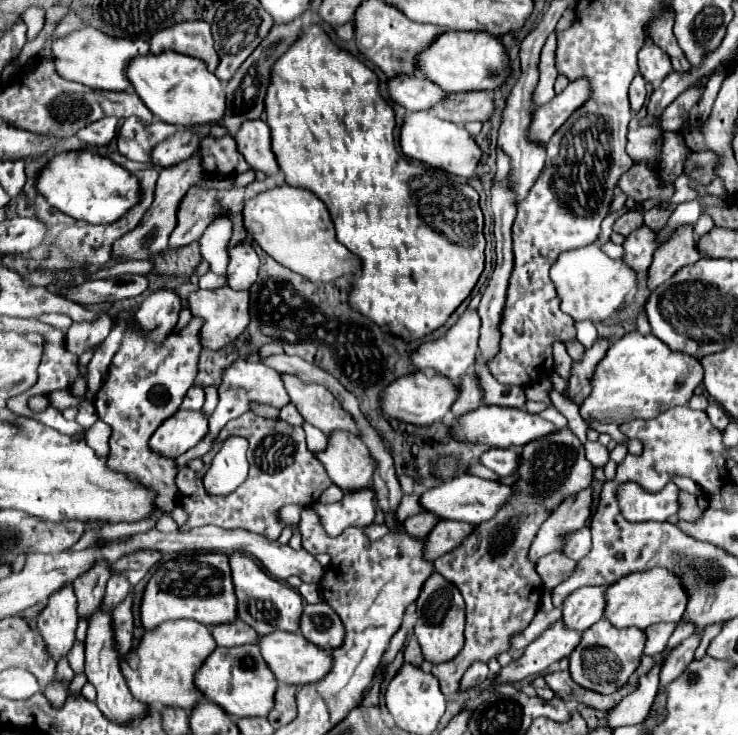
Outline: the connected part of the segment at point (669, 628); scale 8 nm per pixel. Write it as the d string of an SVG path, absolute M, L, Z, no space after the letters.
M658 624L658 626L648 626L646 632L646 646L644 646L644 654L646 656L656 656L662 654L666 650L668 638L674 632L676 624Z

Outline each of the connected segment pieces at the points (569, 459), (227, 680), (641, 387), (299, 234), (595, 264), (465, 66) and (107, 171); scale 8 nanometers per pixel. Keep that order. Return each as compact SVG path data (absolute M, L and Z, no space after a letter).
M568 428L526 444L520 458L520 480L514 484L516 492L510 502L492 520L476 526L474 534L470 534L462 546L434 562L436 572L448 582L454 582L466 602L464 648L450 662L432 666L432 674L438 678L444 696L458 692L460 678L472 662L488 662L498 652L508 650L510 634L524 630L536 616L544 586L538 578L536 562L528 560L530 542L562 498L592 484L594 468L584 456L584 446Z
M248 644L234 648L216 648L200 666L198 674L194 674L194 686L198 686L198 692L206 700L222 706L222 710L226 710L226 714L230 714L232 718L244 718L266 716L270 712L276 680L264 664L258 646Z
M638 330L624 334L616 340L604 360L596 366L592 376L592 394L582 402L580 414L584 420L616 422L656 418L662 410L686 406L694 388L702 384L702 364L690 354L672 352L662 340Z
M284 184L260 192L258 196L244 200L242 218L246 232L266 254L308 280L330 282L342 274L356 274L360 270L360 260L338 242L326 206L310 190Z
M596 244L562 252L550 268L550 280L558 290L560 310L570 314L576 322L606 320L612 312L624 306L626 294L636 286L636 274L626 266L626 262L608 258Z
M444 30L430 48L418 54L418 72L442 86L448 94L466 90L492 90L500 84L500 74L508 70L506 48L486 32L456 32Z
M72 150L56 154L38 172L36 190L56 210L72 216L74 220L84 220L88 224L116 222L138 202L136 178L126 168L114 164L110 158L92 154L88 150Z

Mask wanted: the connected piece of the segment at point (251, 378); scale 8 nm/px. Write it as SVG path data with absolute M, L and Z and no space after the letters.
M234 360L234 362L224 370L224 374L222 374L222 378L220 378L218 396L220 396L220 402L218 402L216 410L214 410L212 416L210 416L210 432L208 432L208 436L206 436L194 450L190 450L190 452L186 452L186 454L182 454L182 456L176 458L178 468L184 468L190 458L200 458L202 454L206 454L206 452L210 450L212 440L214 440L216 434L226 426L226 422L230 422L230 420L234 420L234 418L242 416L244 412L248 412L252 402L268 404L268 406L274 406L274 408L282 408L282 406L286 406L286 404L290 402L290 398L288 398L284 386L282 386L280 374L278 374L274 368L270 368L270 366L266 366L266 364L258 362L258 360Z

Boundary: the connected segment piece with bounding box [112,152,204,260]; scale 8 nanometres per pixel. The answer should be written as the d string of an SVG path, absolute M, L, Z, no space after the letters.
M198 152L192 154L186 162L180 162L178 166L162 168L158 184L156 184L156 196L154 196L152 206L148 208L148 212L144 214L144 218L140 220L140 224L132 232L124 234L122 238L118 238L114 242L114 246L112 246L112 258L114 260L146 260L146 258L152 258L154 254L160 254L160 250L166 250L170 232L176 226L178 204L182 202L186 190L190 190L190 186L198 184L202 178L204 178L202 156Z

